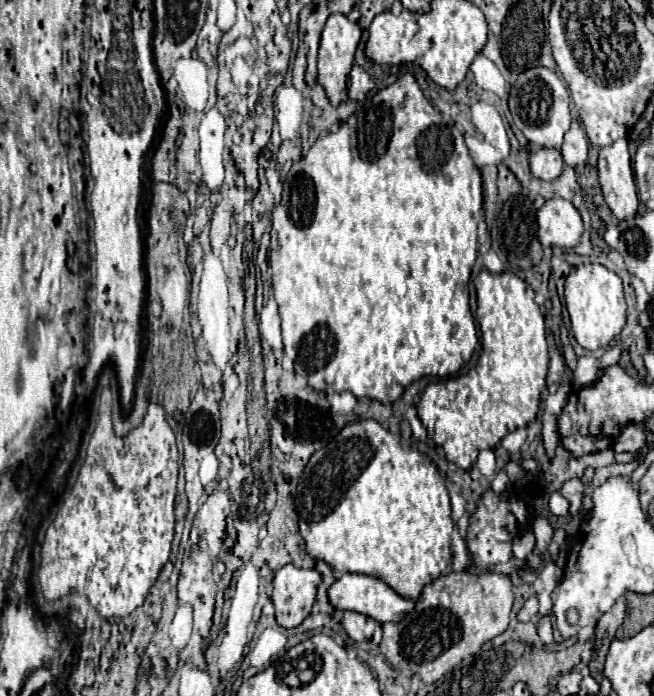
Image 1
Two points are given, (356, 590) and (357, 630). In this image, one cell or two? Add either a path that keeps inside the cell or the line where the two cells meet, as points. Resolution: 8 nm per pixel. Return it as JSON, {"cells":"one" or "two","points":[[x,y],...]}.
{"cells":"two","points":[[341,613],[343,611],[358,612],[358,614],[363,614],[364,616],[368,616],[368,618],[372,618],[372,620],[375,620],[377,623]]}

